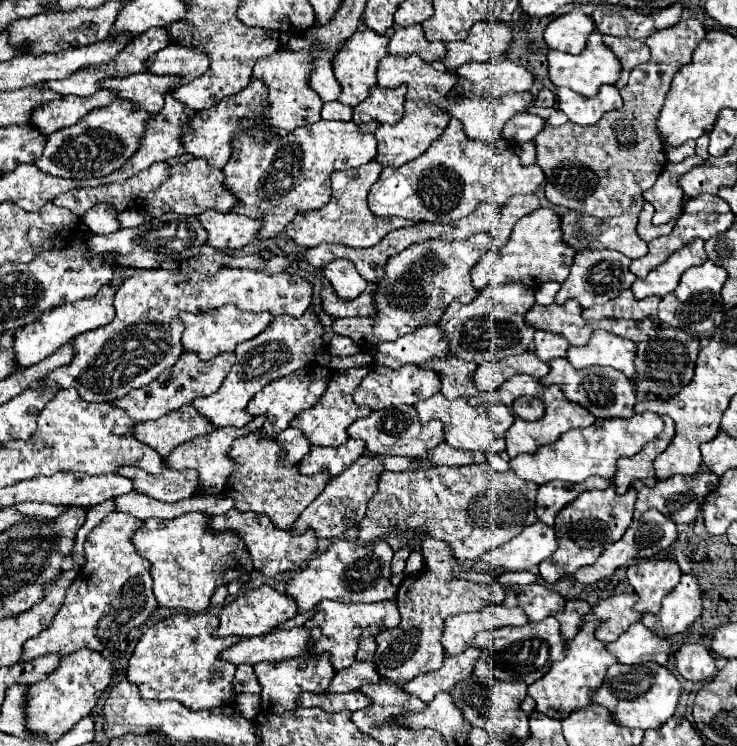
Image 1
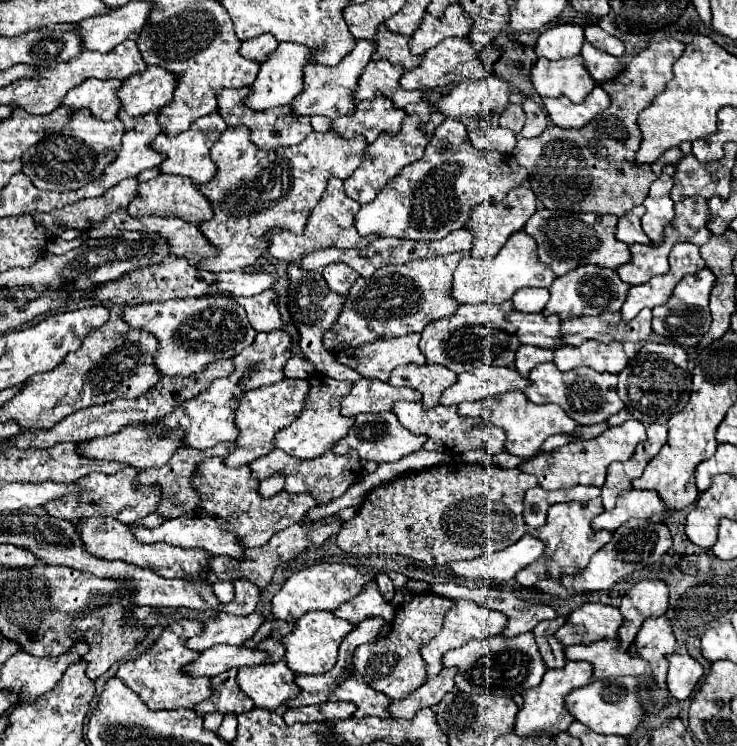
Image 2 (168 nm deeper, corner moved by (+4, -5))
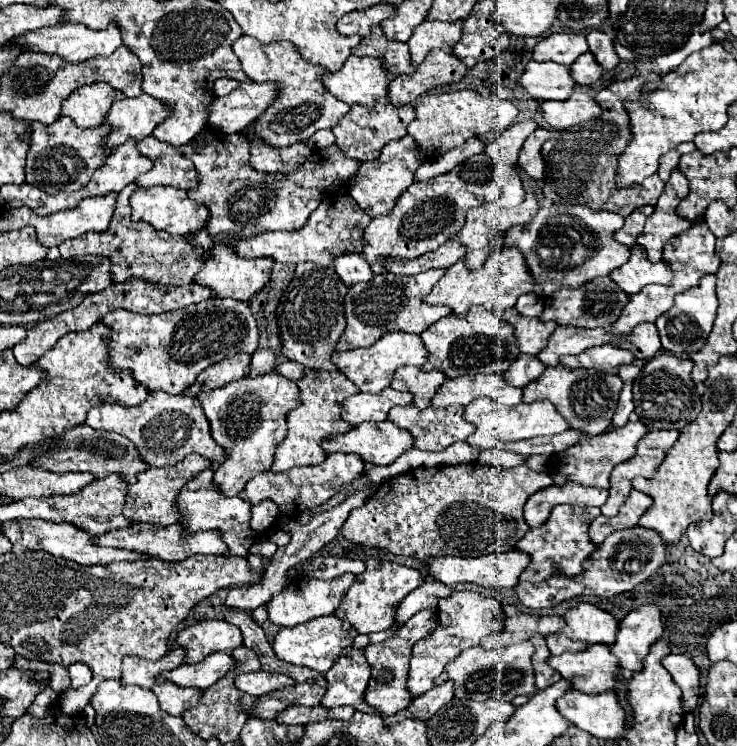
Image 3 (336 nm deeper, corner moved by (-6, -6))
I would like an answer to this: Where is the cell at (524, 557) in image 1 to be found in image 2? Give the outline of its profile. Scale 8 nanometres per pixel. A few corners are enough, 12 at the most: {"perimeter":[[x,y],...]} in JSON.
{"perimeter":[[532,533],[512,547],[452,563],[466,579],[510,581],[544,555]]}

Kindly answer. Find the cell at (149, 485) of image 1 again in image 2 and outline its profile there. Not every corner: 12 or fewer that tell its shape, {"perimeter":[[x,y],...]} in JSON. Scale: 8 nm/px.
{"perimeter":[[138,471],[92,473],[82,495],[46,503],[50,515],[106,515],[126,525],[154,513],[160,487],[136,487]]}

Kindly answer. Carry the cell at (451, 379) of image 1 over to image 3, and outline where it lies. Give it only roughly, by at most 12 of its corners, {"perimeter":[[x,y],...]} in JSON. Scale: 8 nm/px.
{"perimeter":[[402,366],[390,388],[414,394],[414,406],[430,406],[442,372]]}

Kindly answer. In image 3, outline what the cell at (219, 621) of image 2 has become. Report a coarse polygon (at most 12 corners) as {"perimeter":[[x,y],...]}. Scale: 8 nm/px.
{"perimeter":[[204,620],[180,630],[172,646],[184,664],[242,646],[226,620]]}

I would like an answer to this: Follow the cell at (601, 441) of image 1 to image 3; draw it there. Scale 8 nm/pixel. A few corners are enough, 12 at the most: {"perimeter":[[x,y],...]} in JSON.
{"perimeter":[[610,428],[554,454],[554,484],[608,488],[618,462],[636,454],[648,428]]}

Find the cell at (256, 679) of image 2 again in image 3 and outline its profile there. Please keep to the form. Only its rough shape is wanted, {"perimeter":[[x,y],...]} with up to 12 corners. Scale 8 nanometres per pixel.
{"perimeter":[[258,670],[236,676],[238,690],[258,698],[292,686],[286,674]]}

